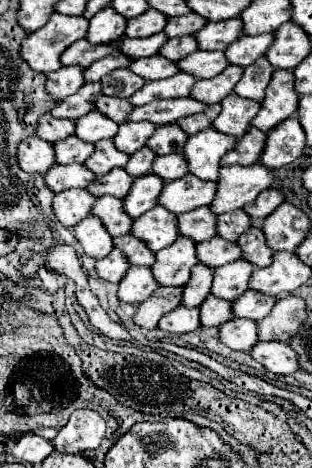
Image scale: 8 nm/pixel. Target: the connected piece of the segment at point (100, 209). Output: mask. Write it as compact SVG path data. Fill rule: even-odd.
M99 197L91 209L91 215L103 221L103 227L107 227L107 233L111 233L111 237L129 233L131 221L133 221L127 213L123 213L121 199L115 199L115 197Z

